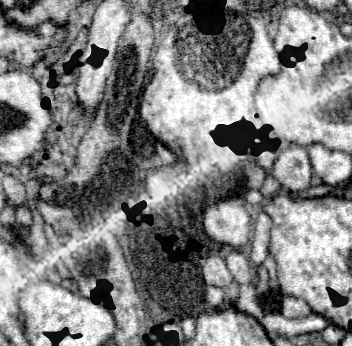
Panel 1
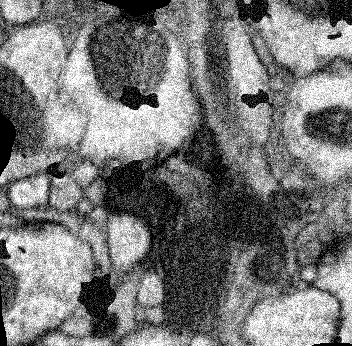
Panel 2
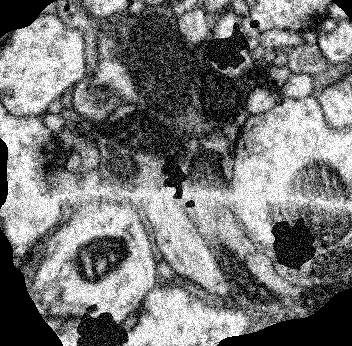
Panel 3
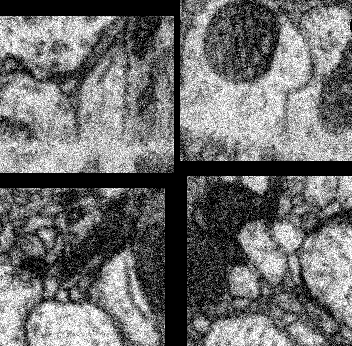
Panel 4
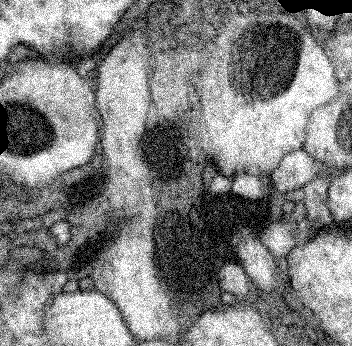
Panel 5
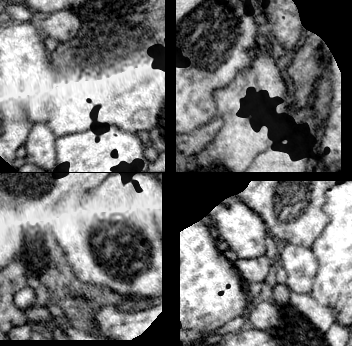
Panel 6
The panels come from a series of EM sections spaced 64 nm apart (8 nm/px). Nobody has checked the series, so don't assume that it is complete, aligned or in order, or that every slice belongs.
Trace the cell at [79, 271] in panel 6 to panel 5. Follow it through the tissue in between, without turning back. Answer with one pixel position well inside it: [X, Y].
[42, 120]

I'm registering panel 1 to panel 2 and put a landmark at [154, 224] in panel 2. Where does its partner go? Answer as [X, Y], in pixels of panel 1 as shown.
[198, 212]

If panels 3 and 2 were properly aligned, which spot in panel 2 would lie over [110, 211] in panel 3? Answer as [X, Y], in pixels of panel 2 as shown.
[305, 164]

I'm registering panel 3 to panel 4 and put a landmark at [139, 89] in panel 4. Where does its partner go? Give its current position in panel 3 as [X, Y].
[213, 235]

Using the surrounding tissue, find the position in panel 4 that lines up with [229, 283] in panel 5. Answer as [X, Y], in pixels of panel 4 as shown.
[239, 285]

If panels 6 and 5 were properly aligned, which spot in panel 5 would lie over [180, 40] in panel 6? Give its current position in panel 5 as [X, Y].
[280, 85]

